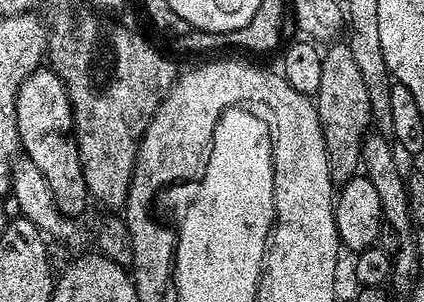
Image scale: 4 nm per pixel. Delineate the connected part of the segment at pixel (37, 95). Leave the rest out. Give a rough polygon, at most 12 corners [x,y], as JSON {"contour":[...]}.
{"contour":[[40,66],[22,81],[20,147],[51,180],[79,158],[63,81]]}

